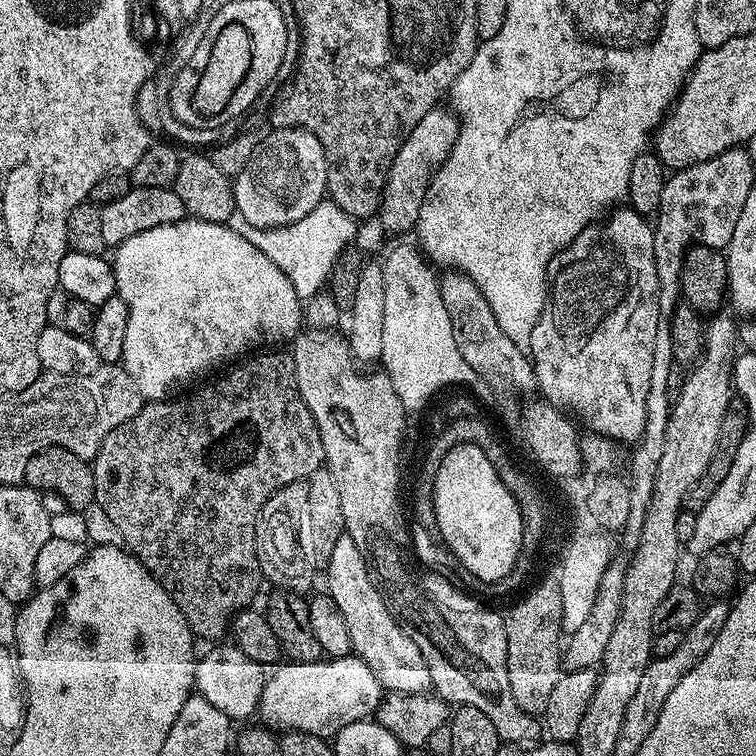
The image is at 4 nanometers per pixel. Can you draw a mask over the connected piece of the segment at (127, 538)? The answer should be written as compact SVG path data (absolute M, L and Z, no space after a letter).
M268 350L263 354L253 355L251 359L244 362L249 362L249 364L234 369L229 376L206 385L201 392L196 392L193 396L186 397L185 400L169 398L145 403L144 407L138 410L138 414L130 418L130 422L122 422L122 426L106 434L106 442L102 442L95 460L91 461L96 487L95 503L100 504L106 516L114 522L114 526L118 528L118 534L122 534L127 551L138 557L149 574L166 590L166 594L174 598L178 610L182 610L182 618L186 618L190 626L193 637L200 639L201 636L204 640L212 640L208 642L223 641L220 639L224 634L226 636L235 614L247 609L253 603L251 600L255 598L260 584L262 585L260 563L256 553L256 518L260 515L262 506L279 488L299 480L307 480L313 472L321 471L325 463L324 447L322 438L318 434L318 426L306 402L302 402L300 391L296 389L292 357L287 351L280 351L284 350Z

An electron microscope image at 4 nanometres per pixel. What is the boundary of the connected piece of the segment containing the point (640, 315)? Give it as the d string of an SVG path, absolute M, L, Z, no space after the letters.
M620 206L609 211L606 218L593 222L572 239L567 248L557 252L548 264L548 279L544 309L534 326L534 334L530 334L527 351L530 353L532 368L536 372L536 386L539 395L548 403L561 410L567 410L581 425L585 424L589 433L602 435L617 442L636 442L643 434L646 424L646 396L650 389L650 372L653 369L654 338L658 335L658 318L660 303L658 302L658 270L654 270L654 234L653 225L631 206Z

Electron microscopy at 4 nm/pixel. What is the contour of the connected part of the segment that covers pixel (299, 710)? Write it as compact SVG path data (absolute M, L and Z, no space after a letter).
M355 654L321 658L312 664L284 662L276 670L273 676L271 673L265 679L258 713L259 719L264 719L261 721L272 730L332 738L346 726L369 719L382 699L382 689L378 678L374 678L374 670Z

